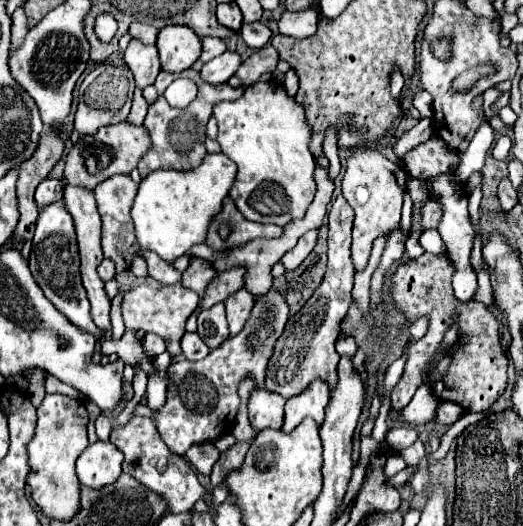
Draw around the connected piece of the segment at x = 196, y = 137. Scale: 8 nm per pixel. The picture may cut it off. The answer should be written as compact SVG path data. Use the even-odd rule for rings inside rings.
M186 69L182 71L180 75L176 73L160 73L156 77L156 83L154 87L158 89L158 101L148 109L148 115L146 115L146 121L144 121L144 127L150 135L150 147L148 151L144 153L144 157L140 159L138 163L138 171L140 171L140 177L146 177L150 175L152 171L158 171L158 169L176 169L176 171L190 171L194 167L198 167L204 159L204 155L208 153L206 147L204 147L204 139L206 139L206 123L212 115L212 107L220 101L236 101L240 99L242 95L242 87L238 89L232 89L228 83L224 85L218 85L218 87L212 87L208 83L204 83L200 79L200 73L194 71L194 69ZM178 77L188 77L192 79L196 85L198 85L198 97L184 109L174 109L168 105L168 101L164 99L164 89Z

